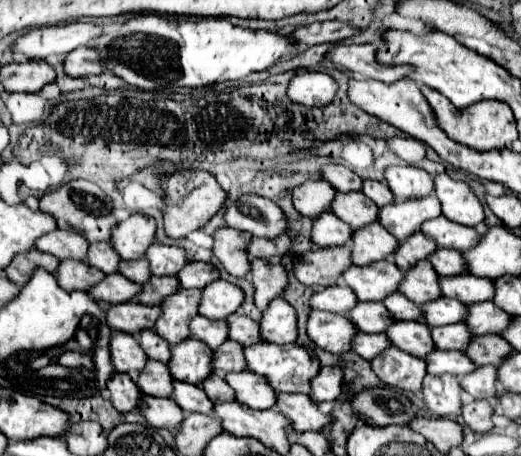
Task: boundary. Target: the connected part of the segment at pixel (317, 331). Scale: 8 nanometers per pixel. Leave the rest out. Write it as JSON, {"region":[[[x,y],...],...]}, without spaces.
{"region":[[[311,311],[307,323],[309,339],[329,353],[345,353],[351,351],[349,343],[353,343],[353,335],[357,329],[345,315],[327,313],[327,311]]]}

